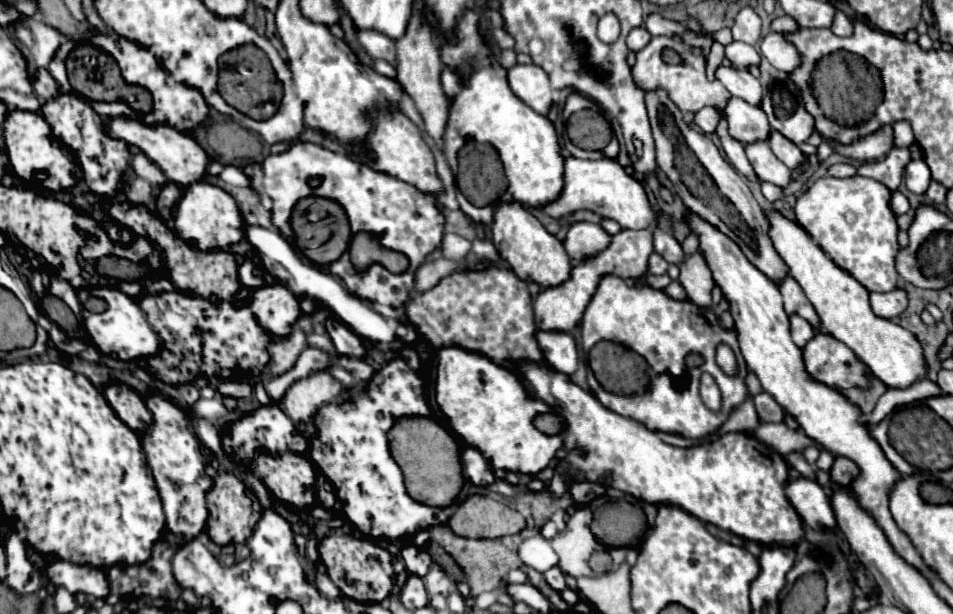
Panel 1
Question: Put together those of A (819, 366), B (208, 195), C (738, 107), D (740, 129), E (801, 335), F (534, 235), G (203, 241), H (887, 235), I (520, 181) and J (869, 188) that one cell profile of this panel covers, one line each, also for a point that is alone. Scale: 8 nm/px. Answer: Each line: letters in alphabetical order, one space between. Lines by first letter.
A
B G
C D
E
F
H J
I

